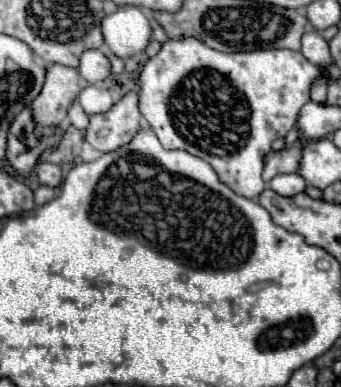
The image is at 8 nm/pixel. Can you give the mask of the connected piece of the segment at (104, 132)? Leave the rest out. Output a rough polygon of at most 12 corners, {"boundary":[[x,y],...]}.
{"boundary":[[137,90],[91,116],[87,142],[101,152],[129,144],[141,130]]}

